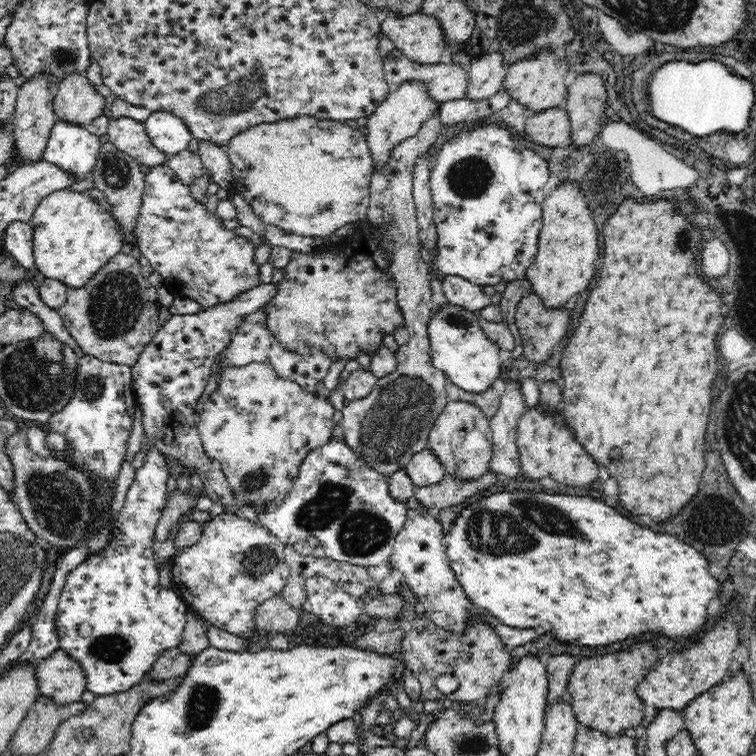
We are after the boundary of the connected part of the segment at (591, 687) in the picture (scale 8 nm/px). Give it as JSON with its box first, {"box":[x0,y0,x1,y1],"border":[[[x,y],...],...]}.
{"box":[565,642,661,737],"border":[[[642,642],[624,652],[578,659],[565,689],[572,710],[576,713],[578,726],[592,728],[610,737],[637,726],[644,716],[644,703],[641,702],[640,695],[636,695],[636,688],[661,654],[660,648],[654,648],[650,642]]]}

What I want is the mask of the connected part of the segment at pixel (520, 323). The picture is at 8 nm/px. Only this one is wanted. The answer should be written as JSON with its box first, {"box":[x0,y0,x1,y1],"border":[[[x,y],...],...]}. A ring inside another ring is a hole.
{"box":[514,293,570,362],"border":[[[533,293],[524,297],[516,305],[514,320],[522,337],[522,356],[534,362],[550,358],[556,344],[568,332],[570,316],[565,307],[548,310]]]}

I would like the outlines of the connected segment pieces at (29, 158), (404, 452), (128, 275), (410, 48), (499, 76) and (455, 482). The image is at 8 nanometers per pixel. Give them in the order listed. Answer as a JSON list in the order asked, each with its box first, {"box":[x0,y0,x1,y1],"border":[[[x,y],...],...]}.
[{"box":[10,75,57,162],"border":[[[36,75],[34,79],[28,79],[18,87],[10,129],[12,129],[14,148],[18,148],[18,154],[24,158],[24,162],[36,162],[43,158],[42,153],[46,148],[52,127],[57,122],[52,106],[55,87],[50,82],[52,79],[48,79],[48,75]]]},{"box":[338,110,449,477],"border":[[[438,110],[422,122],[416,136],[412,136],[400,142],[392,149],[388,162],[379,169],[374,169],[370,183],[370,204],[365,218],[372,224],[387,224],[387,231],[383,232],[383,244],[387,244],[387,252],[391,252],[392,275],[397,283],[397,300],[400,312],[403,314],[404,325],[410,334],[409,341],[400,346],[395,352],[397,366],[394,372],[388,373],[377,379],[375,387],[369,396],[364,399],[347,402],[338,414],[338,420],[342,427],[344,442],[358,457],[364,459],[368,466],[378,471],[384,477],[392,476],[392,473],[405,468],[405,464],[417,453],[428,449],[428,434],[432,430],[436,417],[440,416],[445,405],[449,402],[446,386],[448,380],[441,370],[438,370],[431,359],[431,344],[428,337],[428,326],[433,315],[431,302],[431,277],[429,265],[420,255],[418,236],[418,223],[413,199],[413,168],[416,159],[420,155],[432,152],[431,146],[442,130]]]},{"box":[55,252,162,367],"border":[[[120,252],[83,288],[69,288],[65,304],[55,309],[84,353],[104,362],[131,367],[162,328],[157,291],[142,276],[139,260]]]},{"box":[380,12,446,64],"border":[[[421,12],[404,17],[390,14],[380,28],[396,50],[417,64],[438,64],[445,60],[446,37],[438,20],[430,15]]]},{"box":[464,52,507,101],"border":[[[500,52],[476,58],[467,67],[468,88],[464,97],[472,101],[490,98],[501,90],[507,67]]]},{"box":[414,471,498,511],"border":[[[488,471],[476,480],[462,480],[452,475],[445,477],[436,484],[418,487],[414,490],[414,497],[431,511],[466,502],[471,496],[475,499],[486,488],[496,484],[498,475]]]}]

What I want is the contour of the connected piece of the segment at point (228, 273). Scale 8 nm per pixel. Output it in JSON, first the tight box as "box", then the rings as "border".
{"box":[133,164,260,310],"border":[[[167,164],[152,166],[145,174],[145,189],[133,228],[133,238],[138,252],[148,259],[155,272],[164,277],[163,288],[169,291],[172,297],[182,295],[193,299],[200,304],[201,310],[227,304],[240,294],[260,286],[260,266],[254,262],[255,247],[252,239],[238,235],[234,229],[225,228],[217,213],[208,211],[206,204],[194,198],[192,188],[182,184]]]}

